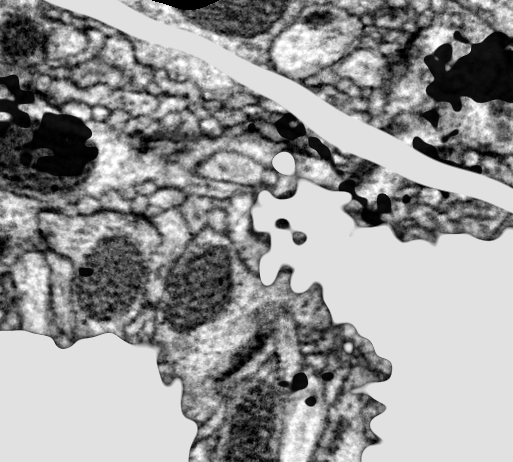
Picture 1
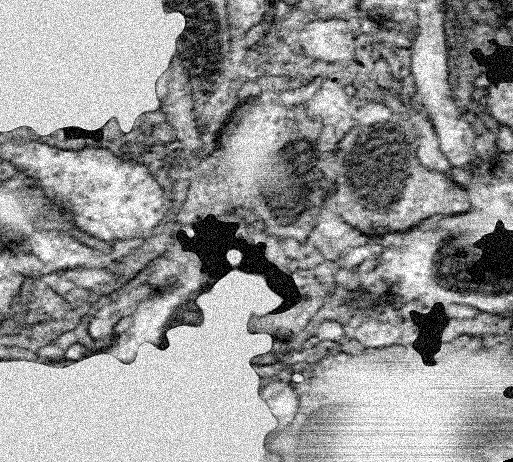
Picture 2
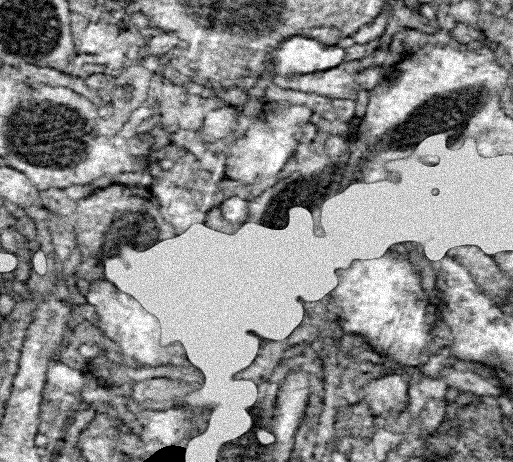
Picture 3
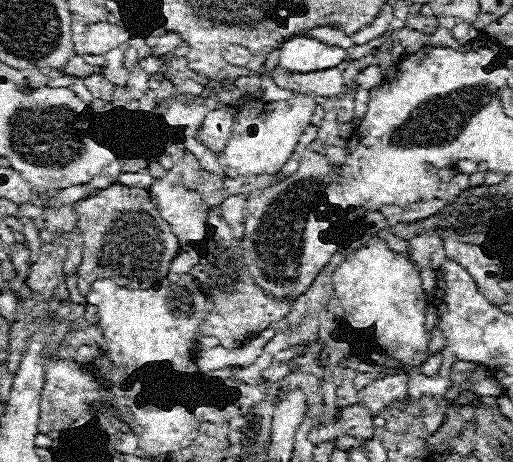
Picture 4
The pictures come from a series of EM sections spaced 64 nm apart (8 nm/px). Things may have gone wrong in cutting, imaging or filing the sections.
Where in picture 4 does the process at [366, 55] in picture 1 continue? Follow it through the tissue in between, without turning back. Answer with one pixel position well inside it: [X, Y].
[310, 84]

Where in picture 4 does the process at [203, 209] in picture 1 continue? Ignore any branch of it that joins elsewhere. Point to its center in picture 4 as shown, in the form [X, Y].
[240, 184]

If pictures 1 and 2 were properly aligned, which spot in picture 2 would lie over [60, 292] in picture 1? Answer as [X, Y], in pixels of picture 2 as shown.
[424, 132]

